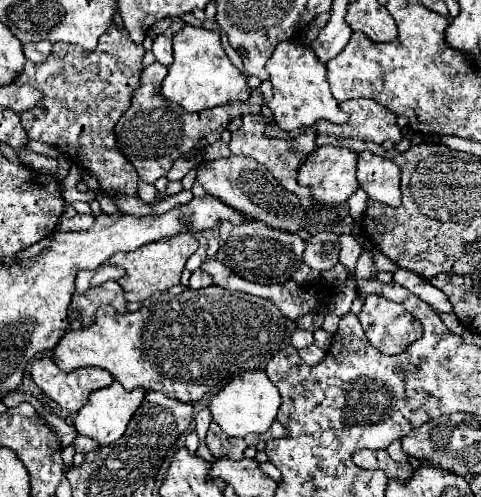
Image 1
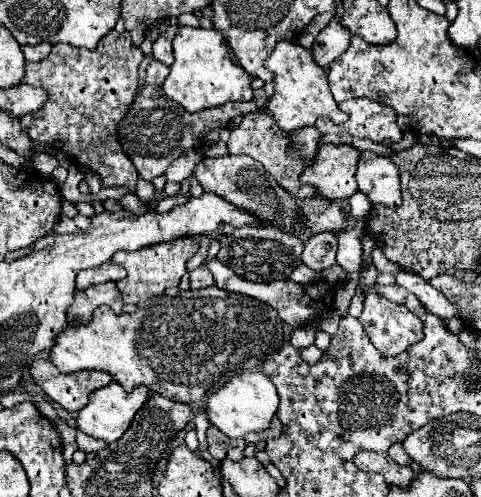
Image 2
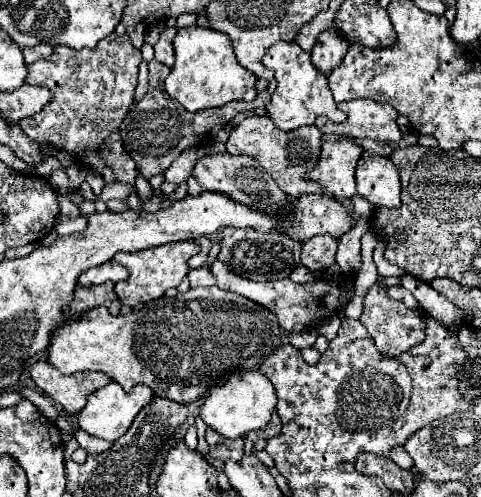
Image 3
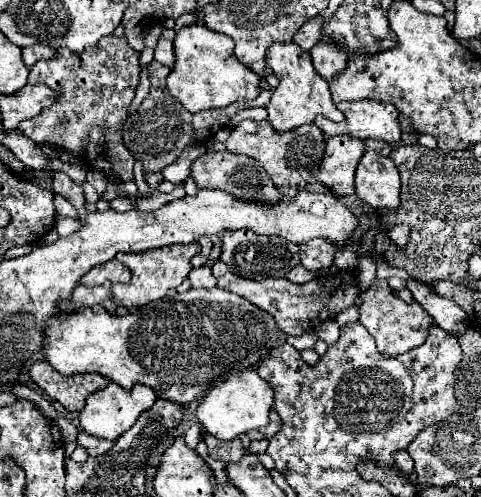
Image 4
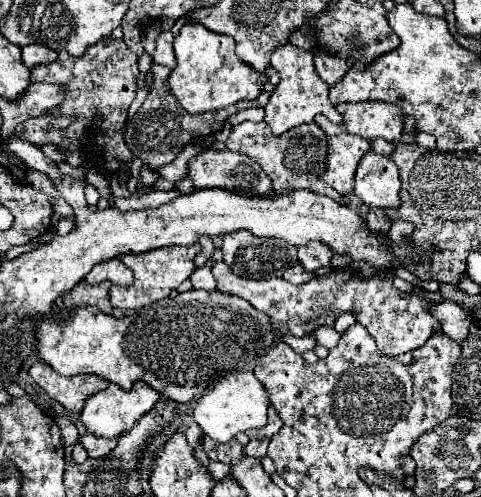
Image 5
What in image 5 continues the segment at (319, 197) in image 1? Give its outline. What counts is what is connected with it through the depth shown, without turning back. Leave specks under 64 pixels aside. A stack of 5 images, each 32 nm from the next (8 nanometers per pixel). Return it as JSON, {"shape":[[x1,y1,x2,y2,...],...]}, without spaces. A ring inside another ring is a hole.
{"shape":[[338,134,328,138,328,156,326,170,320,174,328,186,338,194,346,196,354,190,354,172,360,158,368,152,370,142,352,134]]}

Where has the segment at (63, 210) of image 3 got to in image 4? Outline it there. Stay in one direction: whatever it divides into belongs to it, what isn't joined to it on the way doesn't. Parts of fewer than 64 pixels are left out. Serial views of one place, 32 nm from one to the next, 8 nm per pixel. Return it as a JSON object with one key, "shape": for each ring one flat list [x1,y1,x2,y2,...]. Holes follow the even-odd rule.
{"shape":[[56,194,56,212,60,214,60,216,70,216,70,218,78,218,78,210,64,198,64,196,60,196,60,194]]}

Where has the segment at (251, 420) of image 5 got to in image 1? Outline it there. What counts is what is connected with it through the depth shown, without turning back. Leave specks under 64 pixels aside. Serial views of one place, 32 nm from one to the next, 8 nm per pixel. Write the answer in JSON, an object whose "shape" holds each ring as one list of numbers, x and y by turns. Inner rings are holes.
{"shape":[[248,370,232,378,230,384,226,384,212,400,210,400,210,410,212,418,220,424,220,428,228,436,238,436,244,438,248,434,264,434,272,422,276,420,276,414,280,410,280,394,276,386,268,380,266,372,262,370]]}

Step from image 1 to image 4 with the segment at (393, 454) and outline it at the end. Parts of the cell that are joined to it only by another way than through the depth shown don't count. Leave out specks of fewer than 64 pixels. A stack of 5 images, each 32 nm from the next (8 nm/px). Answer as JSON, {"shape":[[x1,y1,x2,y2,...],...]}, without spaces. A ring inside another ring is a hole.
{"shape":[[402,450,394,454,394,460,398,468,410,475,414,470,414,461,407,451]]}

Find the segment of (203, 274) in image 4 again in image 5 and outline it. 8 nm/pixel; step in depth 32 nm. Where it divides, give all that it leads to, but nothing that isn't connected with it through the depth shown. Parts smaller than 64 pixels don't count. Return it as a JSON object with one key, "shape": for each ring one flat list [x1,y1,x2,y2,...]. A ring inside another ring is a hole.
{"shape":[[202,266,202,268,196,268,190,276,190,282,194,288,202,288,202,290,214,290,216,288,216,280,212,276,212,270,210,266]]}

